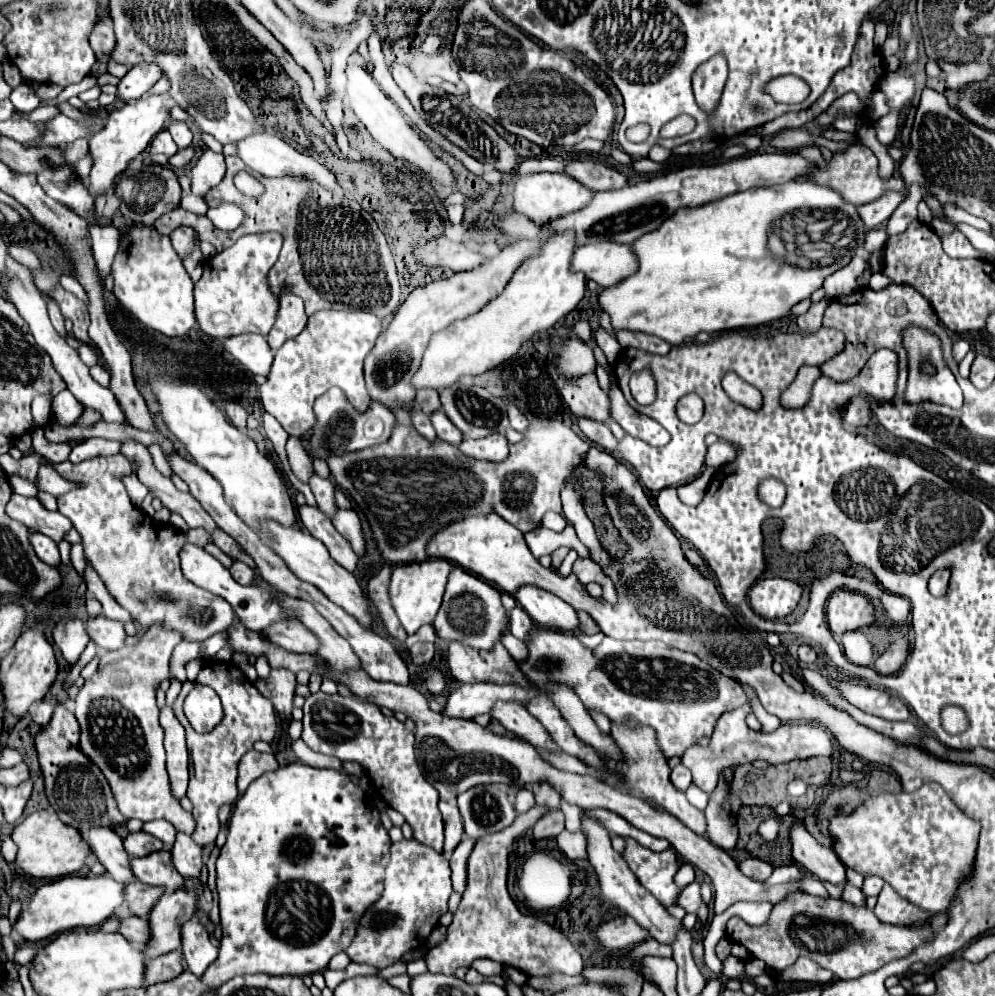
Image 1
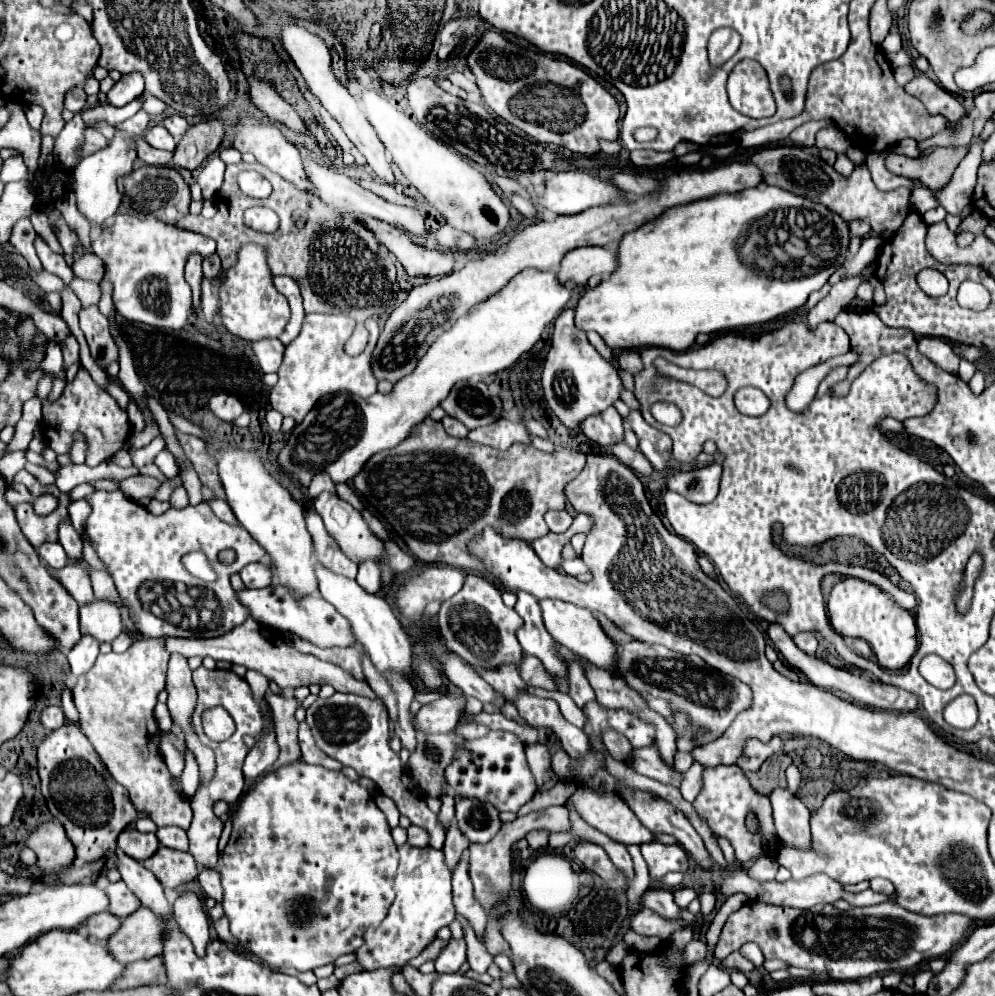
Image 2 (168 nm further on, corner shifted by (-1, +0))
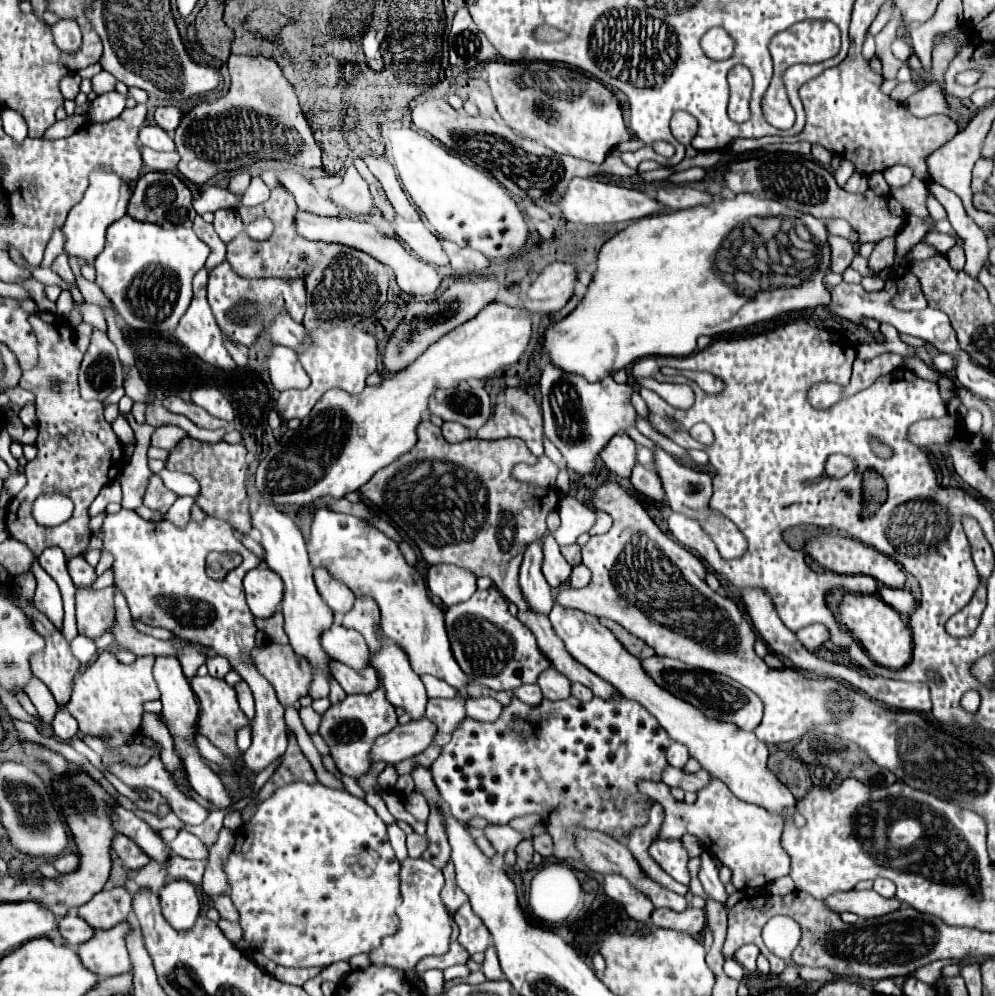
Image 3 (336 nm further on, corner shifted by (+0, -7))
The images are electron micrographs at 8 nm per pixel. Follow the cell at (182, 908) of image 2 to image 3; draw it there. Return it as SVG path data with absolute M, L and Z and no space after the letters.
M183 879L169 881L159 889L161 913L175 929L187 929L199 917L201 905L195 887Z

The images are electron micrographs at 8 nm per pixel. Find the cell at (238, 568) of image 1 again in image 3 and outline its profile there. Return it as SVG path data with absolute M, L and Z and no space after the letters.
M259 565L251 569L245 575L243 585L247 593L247 605L255 617L267 619L281 605L283 581L267 565Z

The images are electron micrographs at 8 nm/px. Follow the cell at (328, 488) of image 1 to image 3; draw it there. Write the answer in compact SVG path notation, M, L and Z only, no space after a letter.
M319 507L313 517L307 549L313 567L327 569L329 575L347 585L355 597L371 597L379 605L385 639L391 639L391 643L407 653L415 673L429 673L461 691L465 689L467 677L451 651L445 629L445 609L431 603L423 577L403 559L395 541L371 523L363 523L363 519Z

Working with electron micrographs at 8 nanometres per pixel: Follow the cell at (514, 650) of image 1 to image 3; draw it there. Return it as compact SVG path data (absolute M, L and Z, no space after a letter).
M553 667L543 671L543 675L539 677L537 683L539 683L541 691L543 691L543 697L547 697L551 701L571 697L571 681Z

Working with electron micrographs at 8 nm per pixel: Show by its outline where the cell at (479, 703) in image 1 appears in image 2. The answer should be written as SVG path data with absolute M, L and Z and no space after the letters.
M444 694L440 700L420 708L420 712L416 714L416 728L424 728L426 732L448 732L458 724L464 708L464 696Z

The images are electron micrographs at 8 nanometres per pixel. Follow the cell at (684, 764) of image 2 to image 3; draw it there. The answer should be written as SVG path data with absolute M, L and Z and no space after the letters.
M671 743L669 751L667 751L667 761L669 761L669 765L671 765L671 767L677 767L677 769L683 769L685 763L687 763L687 759L689 759L687 747L681 745L681 743Z

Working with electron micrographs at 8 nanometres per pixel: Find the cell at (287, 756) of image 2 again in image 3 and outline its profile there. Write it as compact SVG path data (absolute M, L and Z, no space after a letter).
M289 741L289 747L287 747L283 759L281 759L281 765L273 773L271 783L285 785L285 783L293 783L293 781L317 783L317 777L315 777L315 771L311 767L311 763L301 753L299 745L295 741Z

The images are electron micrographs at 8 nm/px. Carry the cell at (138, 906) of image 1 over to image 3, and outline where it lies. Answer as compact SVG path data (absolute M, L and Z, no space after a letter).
M123 887L99 891L91 901L77 909L77 915L95 929L111 929L131 913L131 895Z

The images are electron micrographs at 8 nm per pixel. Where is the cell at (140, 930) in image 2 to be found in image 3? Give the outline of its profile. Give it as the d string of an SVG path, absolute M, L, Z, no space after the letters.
M119 923L107 931L95 931L89 941L77 947L83 967L93 971L99 979L129 973L131 959L125 947L127 931L129 923Z

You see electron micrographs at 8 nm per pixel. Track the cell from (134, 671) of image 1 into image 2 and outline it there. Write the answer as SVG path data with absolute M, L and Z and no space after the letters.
M136 638L124 652L100 654L94 668L72 688L80 714L80 728L106 764L112 778L128 790L138 812L146 812L158 826L180 826L188 830L192 810L188 800L174 788L160 754L160 728L154 718L158 694L166 688L170 652L162 638Z

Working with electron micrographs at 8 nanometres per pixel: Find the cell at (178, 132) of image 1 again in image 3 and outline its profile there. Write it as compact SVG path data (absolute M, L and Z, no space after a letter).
M161 105L155 109L155 123L165 129L171 137L175 133L175 127L179 125L181 119L181 111L175 105Z

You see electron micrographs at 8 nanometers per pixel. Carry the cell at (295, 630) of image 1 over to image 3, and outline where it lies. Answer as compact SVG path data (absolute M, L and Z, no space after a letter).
M333 661L331 663L331 671L333 671L333 677L345 689L347 695L373 693L375 687L379 687L377 673L375 673L373 667L367 667L363 671L355 671L355 669L339 663L339 661Z

